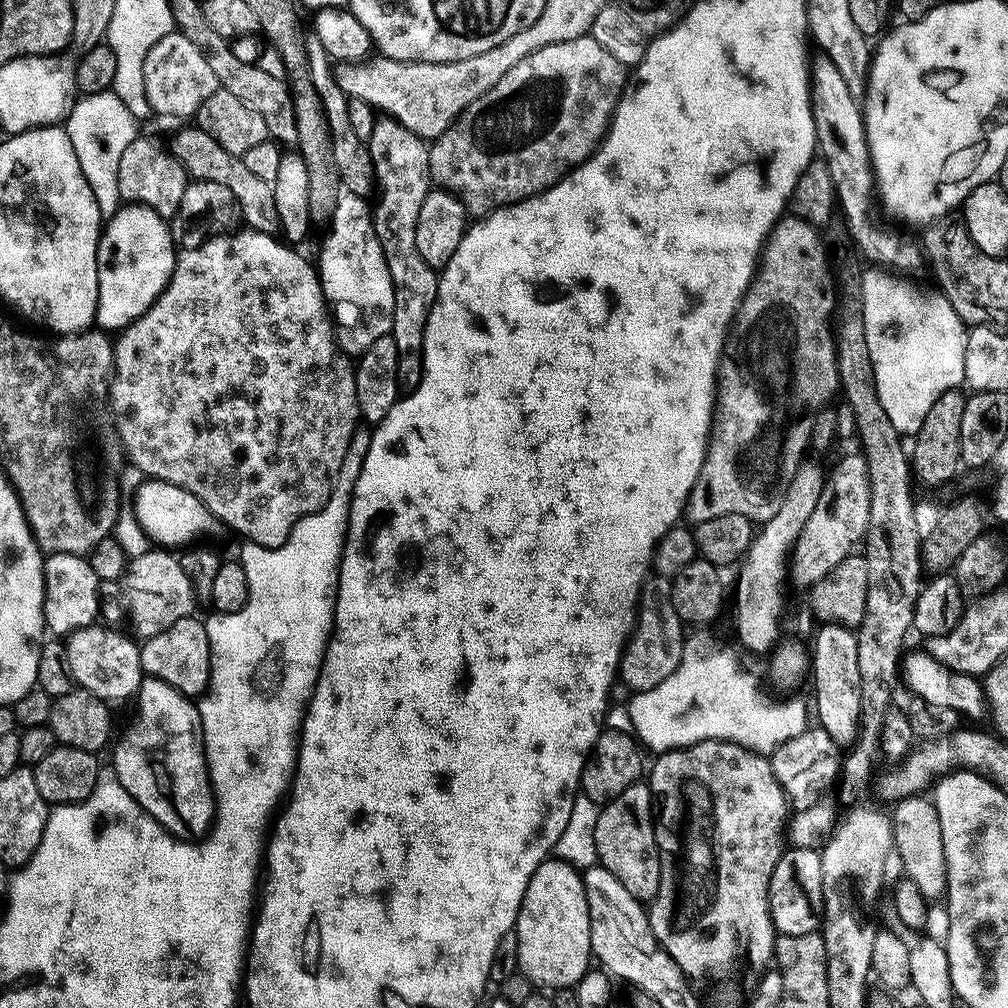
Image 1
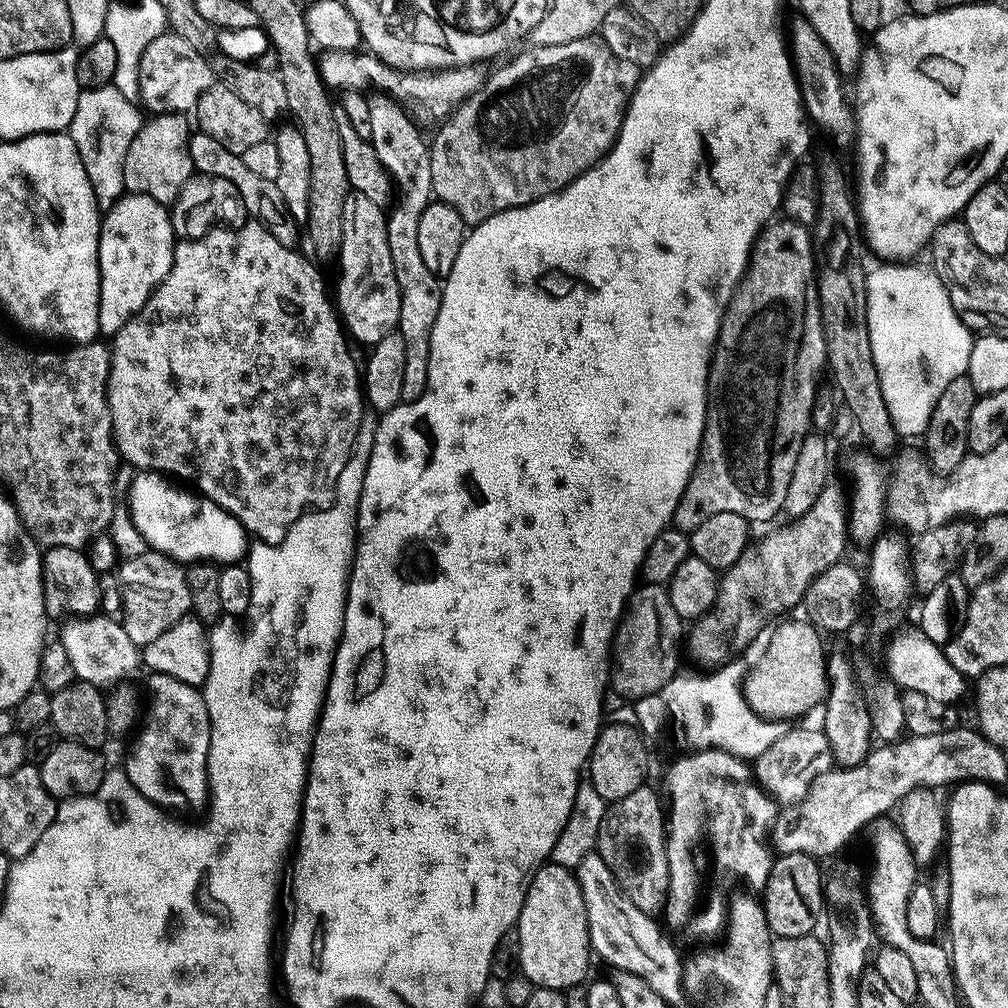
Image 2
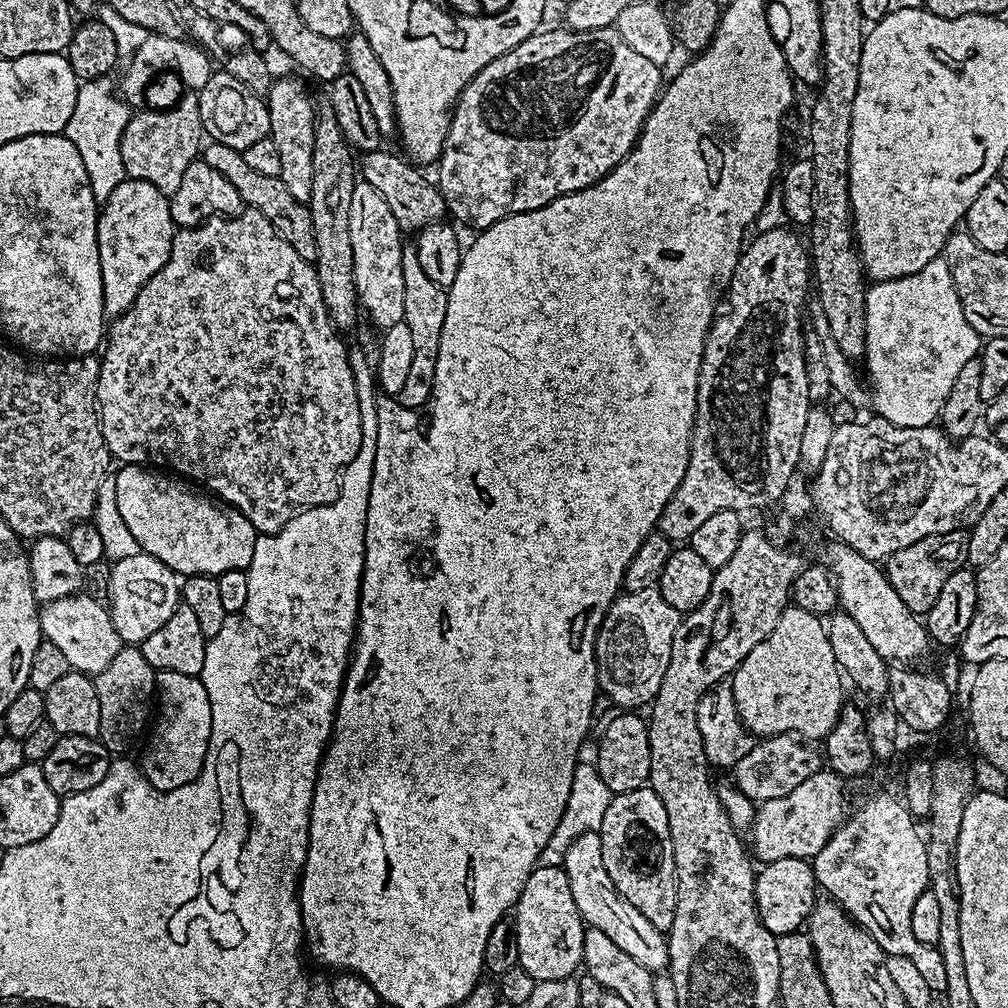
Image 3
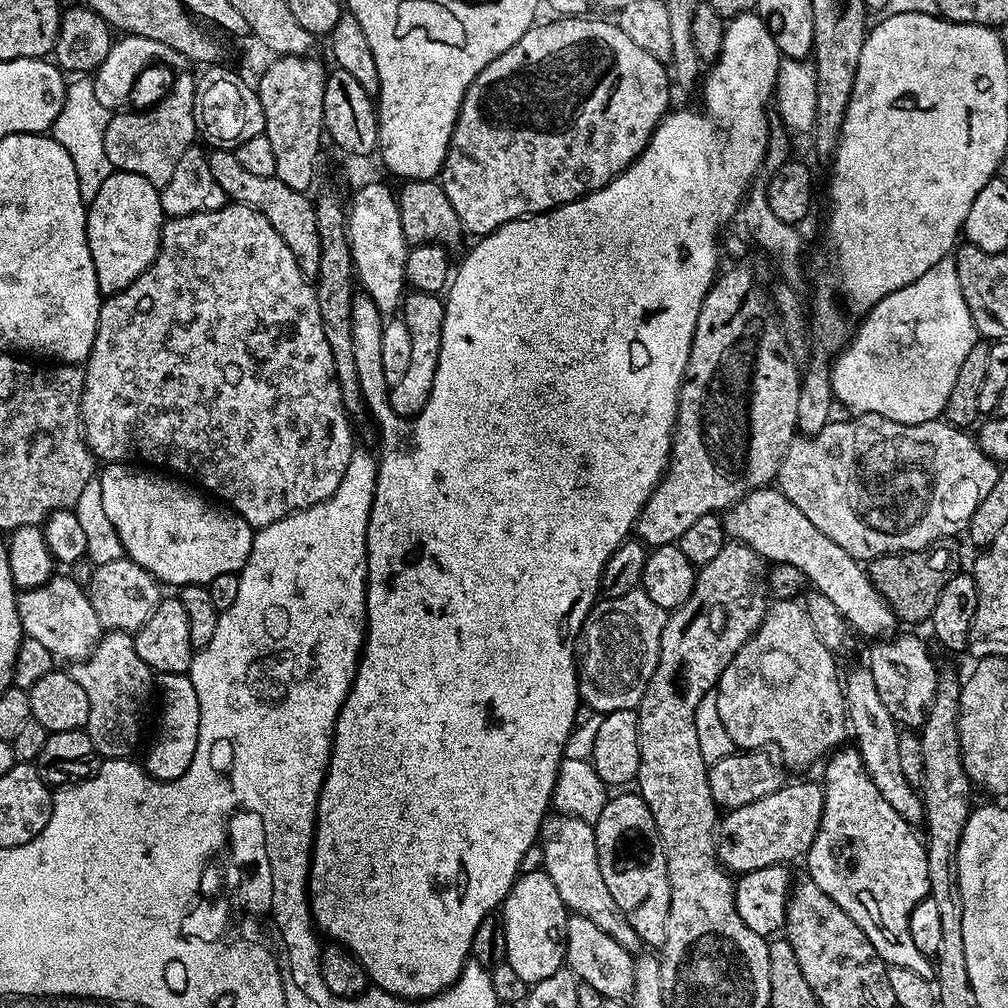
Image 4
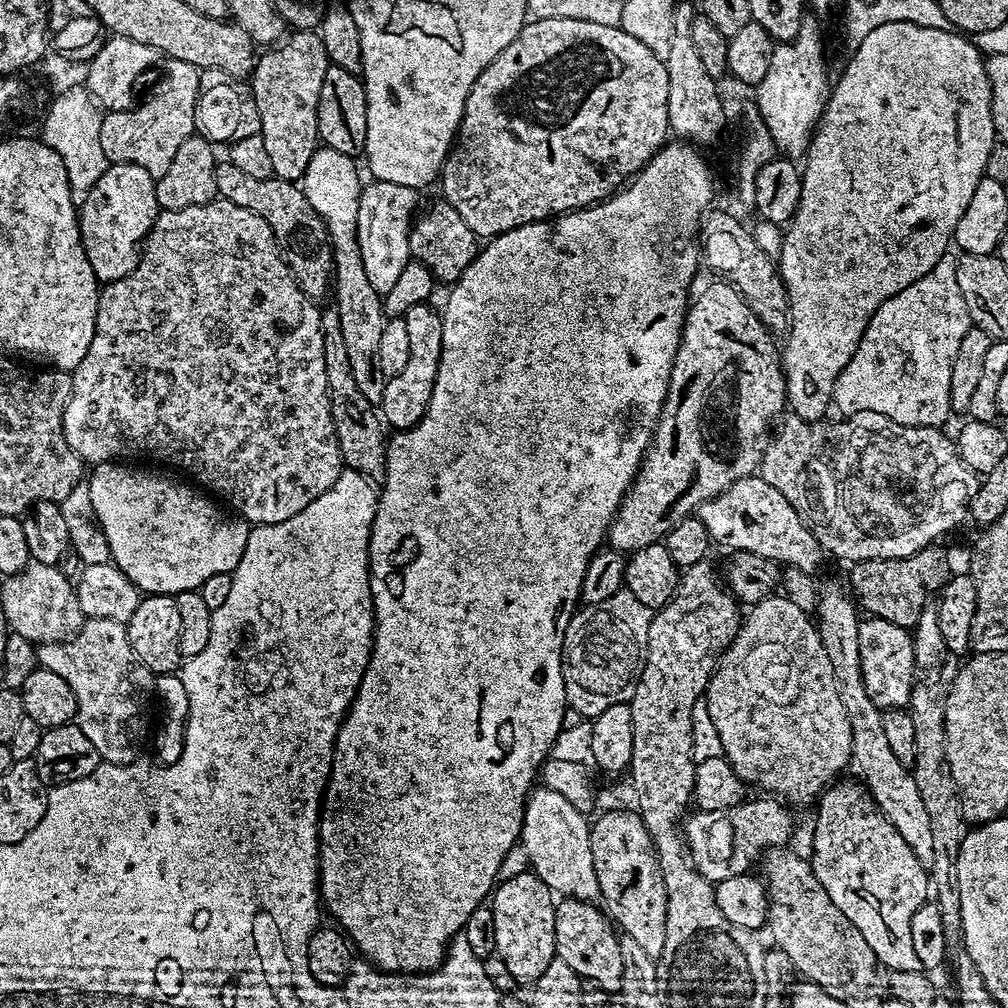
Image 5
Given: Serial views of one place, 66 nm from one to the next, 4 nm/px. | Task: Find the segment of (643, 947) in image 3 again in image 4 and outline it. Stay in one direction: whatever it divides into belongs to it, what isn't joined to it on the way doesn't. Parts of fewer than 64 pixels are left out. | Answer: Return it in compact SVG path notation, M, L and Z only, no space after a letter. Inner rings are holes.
M553 815L545 819L542 829L542 868L548 873L554 886L558 886L558 894L562 894L562 900L569 913L590 918L594 926L602 926L602 930L606 930L606 934L610 934L610 938L617 940L623 948L636 950L636 947L641 947L640 936L630 921L618 910L606 882L602 880L602 866L598 866L595 827L571 815L556 815L558 816Z

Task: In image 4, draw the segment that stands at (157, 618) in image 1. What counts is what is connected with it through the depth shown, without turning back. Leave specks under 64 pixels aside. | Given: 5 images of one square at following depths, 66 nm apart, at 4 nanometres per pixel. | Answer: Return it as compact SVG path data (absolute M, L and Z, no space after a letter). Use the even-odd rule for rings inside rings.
M130 559L95 565L90 585L92 605L105 629L135 634L154 614L162 599L162 585L152 573Z

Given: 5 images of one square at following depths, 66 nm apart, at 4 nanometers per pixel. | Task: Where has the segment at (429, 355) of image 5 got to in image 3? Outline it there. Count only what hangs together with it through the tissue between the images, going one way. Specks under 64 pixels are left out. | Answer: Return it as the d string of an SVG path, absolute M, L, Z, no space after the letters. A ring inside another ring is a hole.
M415 243L404 244L400 277L402 286L406 286L403 324L410 326L414 341L414 363L410 366L398 399L402 406L419 410L428 403L434 390L434 370L438 370L438 346L442 342L442 322L446 322L448 294L426 275L426 270L422 270Z

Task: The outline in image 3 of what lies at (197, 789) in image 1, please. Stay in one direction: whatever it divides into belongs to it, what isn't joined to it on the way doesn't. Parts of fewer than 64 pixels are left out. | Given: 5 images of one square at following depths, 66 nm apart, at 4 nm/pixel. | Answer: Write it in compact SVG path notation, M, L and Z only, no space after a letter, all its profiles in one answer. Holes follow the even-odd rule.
M177 672L156 673L156 691L158 693L158 712L160 708L160 717L155 717L154 727L151 729L148 740L148 753L144 756L142 771L159 792L169 792L178 790L190 782L194 782L200 776L204 768L204 758L208 753L208 742L212 733L212 715L210 714L210 700L206 694L204 683L200 681L199 676L190 674L178 674Z

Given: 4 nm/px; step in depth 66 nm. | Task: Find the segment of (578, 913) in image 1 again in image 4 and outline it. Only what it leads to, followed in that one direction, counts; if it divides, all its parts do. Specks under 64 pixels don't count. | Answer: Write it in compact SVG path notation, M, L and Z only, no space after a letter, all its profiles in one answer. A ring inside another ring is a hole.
M543 870L525 872L516 877L516 885L508 892L502 905L504 954L506 962L528 985L550 978L566 964L569 910L558 894L558 886Z

